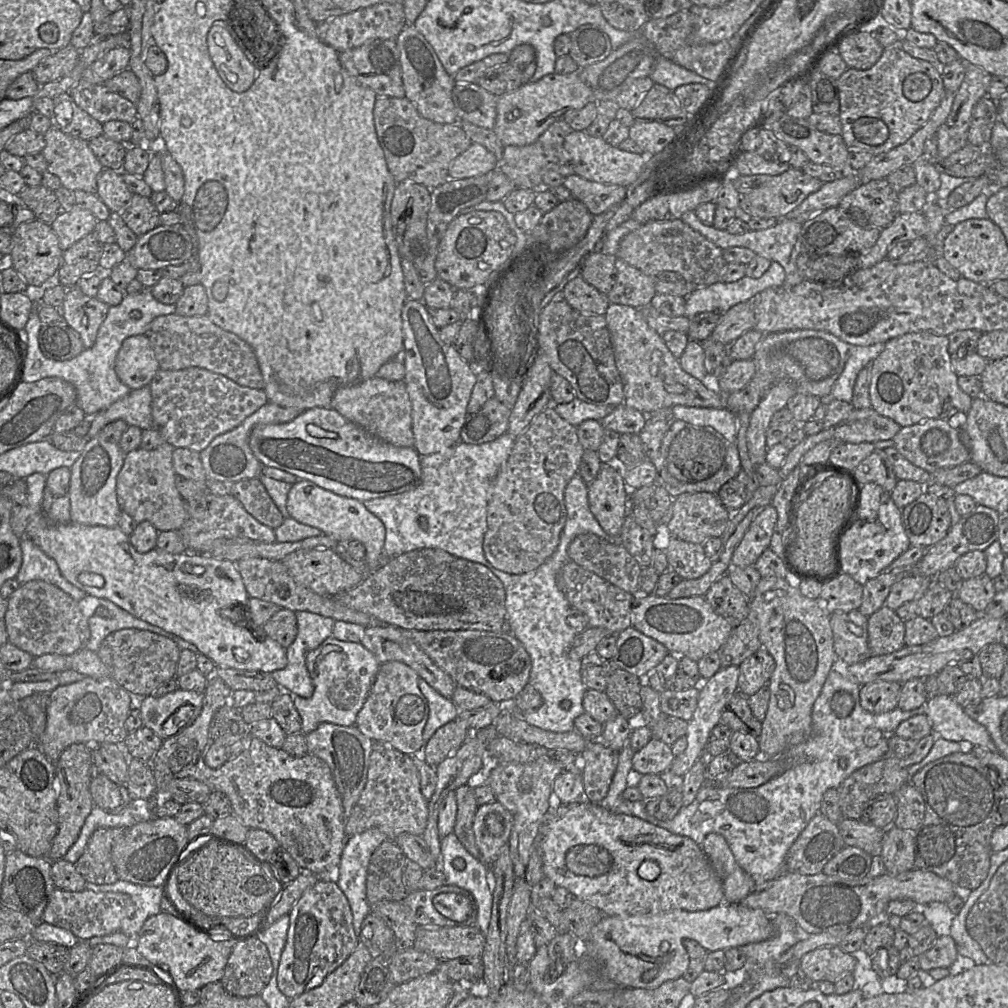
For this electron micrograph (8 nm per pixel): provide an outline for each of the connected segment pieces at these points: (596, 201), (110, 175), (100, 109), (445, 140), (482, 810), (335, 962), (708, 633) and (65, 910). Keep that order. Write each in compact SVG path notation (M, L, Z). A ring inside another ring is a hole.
M574 173L564 177L562 185L569 190L572 198L586 206L592 216L620 204L627 192L627 187L589 181Z
M104 168L97 178L97 195L112 215L119 215L133 197L120 171Z
M80 80L69 93L82 110L102 124L111 120L132 124L137 118L136 104L111 91L104 84Z
M377 95L373 117L388 169L397 183L412 180L430 190L445 183L451 162L472 144L459 122L442 124L424 118L406 97Z
M499 802L480 805L473 820L473 832L481 860L491 869L501 850L509 843L512 814Z
M319 878L294 904L289 916L290 926L280 957L277 985L291 1000L320 986L326 976L350 956L359 940L349 902L332 878Z
M640 588L632 595L632 626L662 643L670 654L686 656L697 662L706 654L717 652L733 629L726 619L712 609L704 596L670 599L667 596L643 593Z
M55 888L44 910L42 921L66 929L78 939L103 936L119 931L122 920L128 915L130 896L119 892L65 891Z

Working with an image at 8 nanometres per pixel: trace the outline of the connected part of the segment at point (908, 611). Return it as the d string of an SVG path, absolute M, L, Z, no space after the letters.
M932 579L928 589L920 598L903 604L896 610L896 613L904 622L915 617L930 620L942 613L953 597L954 593L941 586L936 579Z

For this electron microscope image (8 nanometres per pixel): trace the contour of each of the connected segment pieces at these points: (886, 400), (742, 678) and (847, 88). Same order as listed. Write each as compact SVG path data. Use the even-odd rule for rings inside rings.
M930 332L907 333L887 341L883 352L872 362L872 408L901 427L927 419L948 419L955 413L967 414L972 398L958 385L948 345L947 336Z
M763 647L746 658L739 666L738 691L749 697L768 681L775 669L775 661Z
M900 46L884 48L879 60L867 70L847 68L837 79L842 139L848 149L877 155L905 143L923 127L939 106L946 90L940 65L906 53Z

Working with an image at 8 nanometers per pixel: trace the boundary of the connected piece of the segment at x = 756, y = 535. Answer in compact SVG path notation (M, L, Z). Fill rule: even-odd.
M770 504L751 522L735 549L731 562L735 566L754 566L760 555L769 548L777 523L777 511Z

